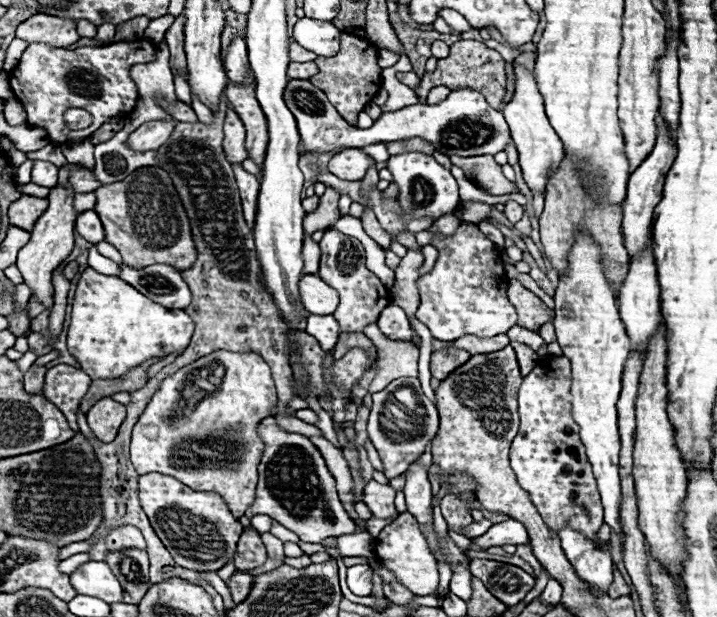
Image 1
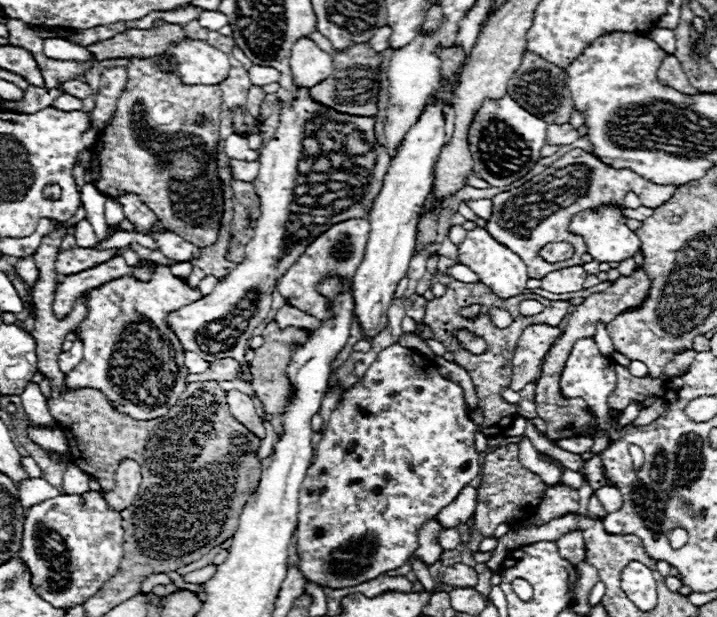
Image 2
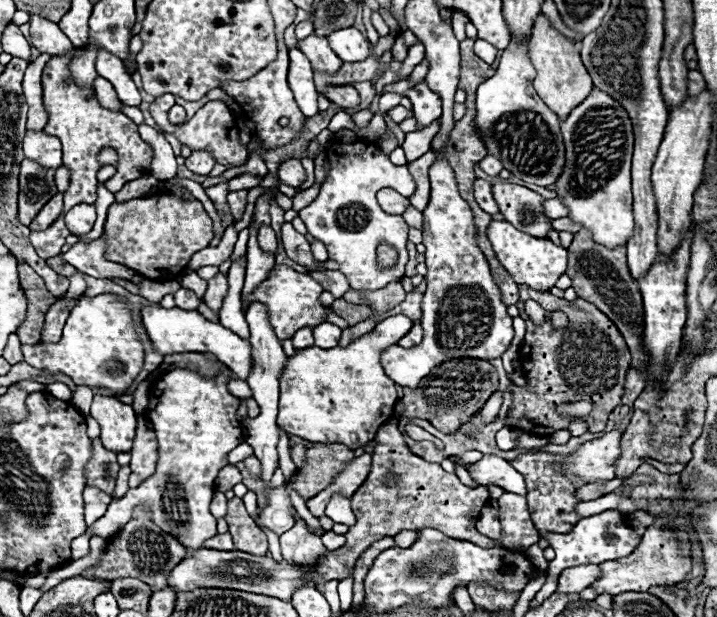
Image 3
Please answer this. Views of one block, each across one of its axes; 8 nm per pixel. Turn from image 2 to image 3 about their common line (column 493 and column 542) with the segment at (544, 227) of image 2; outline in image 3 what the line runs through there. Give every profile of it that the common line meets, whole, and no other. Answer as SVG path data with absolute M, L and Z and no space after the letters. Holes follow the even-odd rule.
M500 182L492 188L494 200L504 214L504 220L518 226L518 230L534 236L546 236L550 218L544 216L544 198L524 186Z

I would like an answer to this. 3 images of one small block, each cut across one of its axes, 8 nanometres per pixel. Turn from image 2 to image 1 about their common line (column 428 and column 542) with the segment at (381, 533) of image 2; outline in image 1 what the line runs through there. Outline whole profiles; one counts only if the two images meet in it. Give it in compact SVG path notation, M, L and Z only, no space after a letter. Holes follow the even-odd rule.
M542 358L536 368L524 378L520 386L520 430L518 436L512 442L510 448L510 462L518 476L518 484L530 494L534 506L538 508L544 522L550 526L550 530L560 530L562 526L572 526L576 530L582 530L588 538L592 538L600 526L602 526L602 502L596 488L596 480L592 476L592 466L586 458L584 444L578 436L578 424L572 418L572 406L570 406L570 360L560 358Z

